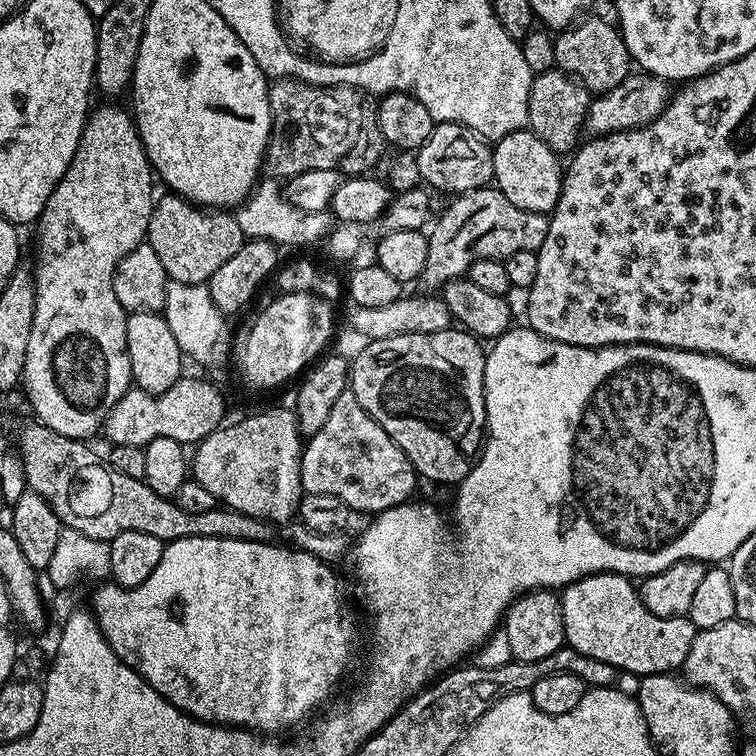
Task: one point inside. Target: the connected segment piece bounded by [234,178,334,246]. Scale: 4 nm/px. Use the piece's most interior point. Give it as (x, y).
(266, 214)

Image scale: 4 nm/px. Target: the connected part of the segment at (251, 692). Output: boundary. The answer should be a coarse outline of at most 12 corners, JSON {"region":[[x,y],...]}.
{"region":[[182,538],[90,611],[162,698],[280,734],[340,684],[340,580]]}

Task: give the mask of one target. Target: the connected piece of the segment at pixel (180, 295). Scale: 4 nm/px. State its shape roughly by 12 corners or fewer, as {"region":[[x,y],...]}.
{"region":[[171,281],[162,315],[181,353],[220,368],[230,320],[207,284]]}

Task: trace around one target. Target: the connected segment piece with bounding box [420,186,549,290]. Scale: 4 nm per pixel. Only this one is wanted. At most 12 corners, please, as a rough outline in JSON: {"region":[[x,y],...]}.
{"region":[[495,186],[461,192],[427,233],[425,289],[482,258],[539,252],[545,213]]}

